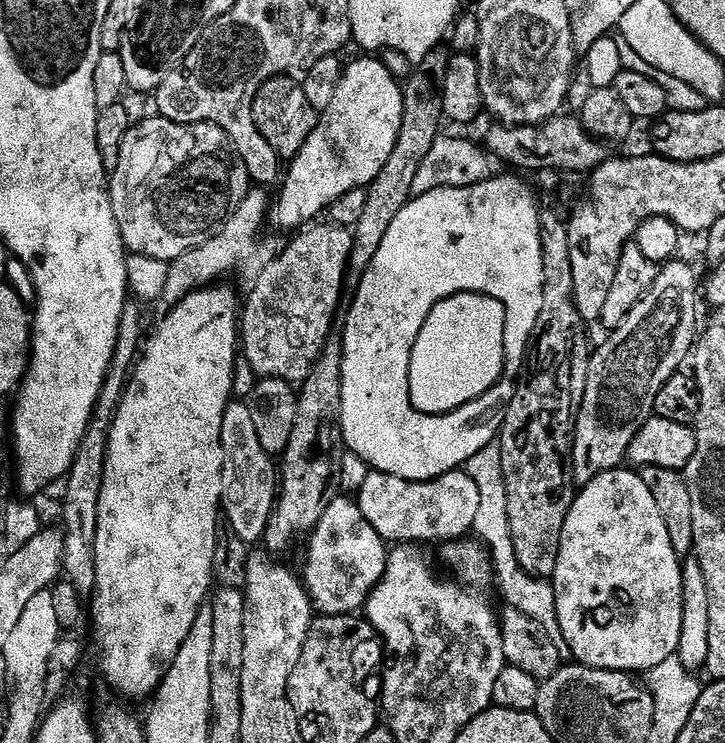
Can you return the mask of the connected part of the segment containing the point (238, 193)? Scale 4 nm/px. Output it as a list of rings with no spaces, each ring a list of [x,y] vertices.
[[[158,115],[143,121],[140,124],[133,124],[128,129],[126,138],[122,142],[122,150],[118,158],[118,170],[110,173],[110,191],[112,193],[112,205],[114,206],[114,218],[118,218],[118,230],[124,239],[124,247],[129,253],[145,255],[146,258],[160,259],[165,262],[177,260],[182,254],[202,246],[210,236],[216,235],[223,228],[224,223],[234,211],[234,205],[244,197],[246,185],[249,183],[248,171],[236,155],[231,140],[217,124],[179,124],[166,117]]]

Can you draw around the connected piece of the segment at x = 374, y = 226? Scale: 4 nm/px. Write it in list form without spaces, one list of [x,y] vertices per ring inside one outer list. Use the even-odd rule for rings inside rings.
[[[444,50],[431,52],[421,64],[415,65],[412,77],[402,84],[402,124],[398,130],[398,138],[394,142],[394,150],[386,166],[367,187],[366,207],[362,210],[362,218],[358,218],[352,232],[352,253],[348,259],[348,271],[351,279],[358,282],[364,277],[364,271],[374,262],[374,254],[378,254],[378,246],[382,246],[382,238],[386,238],[386,230],[394,223],[394,218],[402,214],[402,210],[412,199],[414,178],[418,175],[418,166],[422,166],[422,158],[430,154],[430,146],[441,135],[440,124],[444,120],[442,98],[440,97],[440,80],[448,69],[449,53]]]

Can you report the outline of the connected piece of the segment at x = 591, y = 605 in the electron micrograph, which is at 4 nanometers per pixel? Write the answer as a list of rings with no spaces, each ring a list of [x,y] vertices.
[[[621,466],[621,467],[619,467],[619,468],[615,468],[615,469],[614,469],[614,470],[610,470],[610,471],[609,471],[609,472],[607,472],[607,473],[606,473],[606,474],[598,474],[598,478],[594,478],[594,482],[590,482],[590,483],[589,483],[589,484],[586,484],[586,485],[583,485],[583,487],[581,487],[581,488],[580,488],[580,489],[579,489],[579,491],[577,491],[577,493],[576,493],[576,499],[575,499],[575,500],[573,500],[573,502],[572,502],[572,505],[571,505],[571,506],[570,506],[570,510],[569,510],[569,511],[568,511],[568,513],[567,513],[567,514],[566,514],[566,522],[565,522],[565,523],[564,523],[564,525],[563,525],[563,526],[562,526],[562,534],[561,534],[561,535],[560,535],[560,545],[559,545],[559,546],[558,546],[558,562],[557,562],[557,563],[556,563],[556,569],[555,569],[555,570],[554,570],[554,574],[553,574],[553,575],[552,575],[552,576],[551,576],[551,578],[550,578],[550,583],[551,583],[551,585],[552,585],[552,589],[553,589],[553,590],[554,590],[554,594],[555,594],[555,595],[556,595],[556,617],[557,617],[557,618],[558,618],[558,626],[559,626],[559,627],[560,627],[560,634],[561,634],[561,637],[562,637],[562,640],[563,640],[563,643],[564,643],[564,644],[565,644],[565,645],[566,645],[566,648],[567,648],[567,644],[566,644],[566,643],[568,643],[568,648],[569,648],[569,650],[570,650],[570,651],[572,651],[572,656],[571,656],[571,659],[572,659],[572,660],[573,660],[573,661],[575,661],[575,663],[577,663],[577,664],[585,664],[585,665],[586,665],[586,667],[587,667],[587,668],[605,668],[605,669],[606,669],[606,670],[610,670],[610,671],[611,671],[611,672],[627,672],[627,673],[629,673],[629,674],[640,674],[640,673],[636,673],[636,672],[644,672],[644,674],[648,674],[648,673],[651,673],[651,671],[652,671],[652,668],[653,668],[653,667],[654,667],[654,666],[659,666],[659,665],[660,665],[660,663],[662,663],[662,662],[666,662],[666,658],[670,658],[670,657],[671,657],[671,656],[674,656],[674,655],[676,655],[676,651],[677,651],[677,650],[678,650],[678,638],[682,638],[682,606],[683,606],[683,605],[684,605],[684,603],[683,603],[683,602],[682,602],[682,557],[681,557],[681,556],[680,556],[680,555],[679,555],[679,554],[678,554],[678,553],[677,553],[677,552],[676,552],[676,551],[675,551],[675,550],[674,550],[674,546],[673,546],[673,545],[672,545],[672,543],[671,543],[671,542],[670,542],[670,530],[666,530],[666,522],[665,522],[665,521],[664,521],[664,519],[663,519],[663,518],[662,518],[662,510],[658,510],[658,502],[654,502],[654,494],[650,494],[650,490],[649,490],[649,488],[647,488],[647,486],[646,486],[646,482],[645,482],[645,481],[644,481],[644,478],[643,478],[643,475],[641,475],[641,473],[640,473],[640,472],[639,472],[639,471],[636,471],[636,472],[627,472],[627,470],[626,470],[626,469],[627,469],[627,467],[624,467],[624,466]]]

